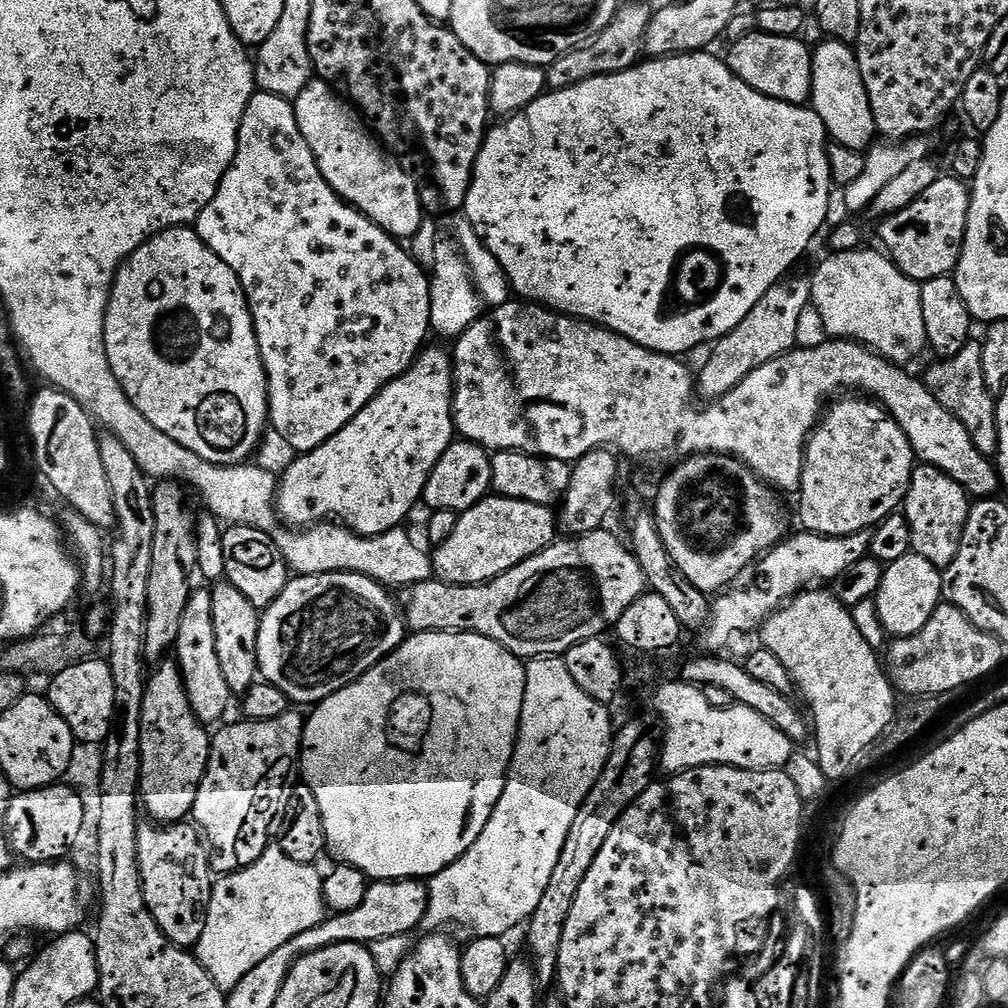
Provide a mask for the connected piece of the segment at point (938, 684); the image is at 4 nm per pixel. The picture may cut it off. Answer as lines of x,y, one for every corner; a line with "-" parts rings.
941,602
918,634
893,639
887,645
887,652
886,671
893,689
900,694
905,692
908,698
919,698
944,696
963,684
972,684
990,675
999,666
1006,648
995,636
974,626
960,608

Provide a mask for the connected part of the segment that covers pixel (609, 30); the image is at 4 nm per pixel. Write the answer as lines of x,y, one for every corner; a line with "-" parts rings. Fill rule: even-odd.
628,4
617,7
616,17
610,22
610,26
606,26
606,30
602,30
593,40
587,44
575,48
572,52
565,52
552,64
547,65
548,88
555,90
557,88
569,88
578,82
586,82
590,78
598,78
606,74
618,74
627,68
635,68
644,52
644,39
646,38
646,30
652,21
653,9
647,8
644,4

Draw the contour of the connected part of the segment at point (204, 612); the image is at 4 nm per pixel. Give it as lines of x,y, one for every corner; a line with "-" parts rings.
193,591
186,602
186,614
182,614
182,626
178,630
174,659
180,665
192,712
200,719
201,724
212,726
215,720
220,720
227,714
228,703
234,700
234,693
226,686
226,677
222,675
222,666
218,663
211,591

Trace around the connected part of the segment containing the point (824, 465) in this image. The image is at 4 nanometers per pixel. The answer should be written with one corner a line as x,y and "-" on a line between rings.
868,398
859,399
837,399
823,413
816,431
808,438
798,493
803,531
817,532
820,536
849,536
855,532
867,532
897,511
908,494
914,457
902,426
898,426
883,404

